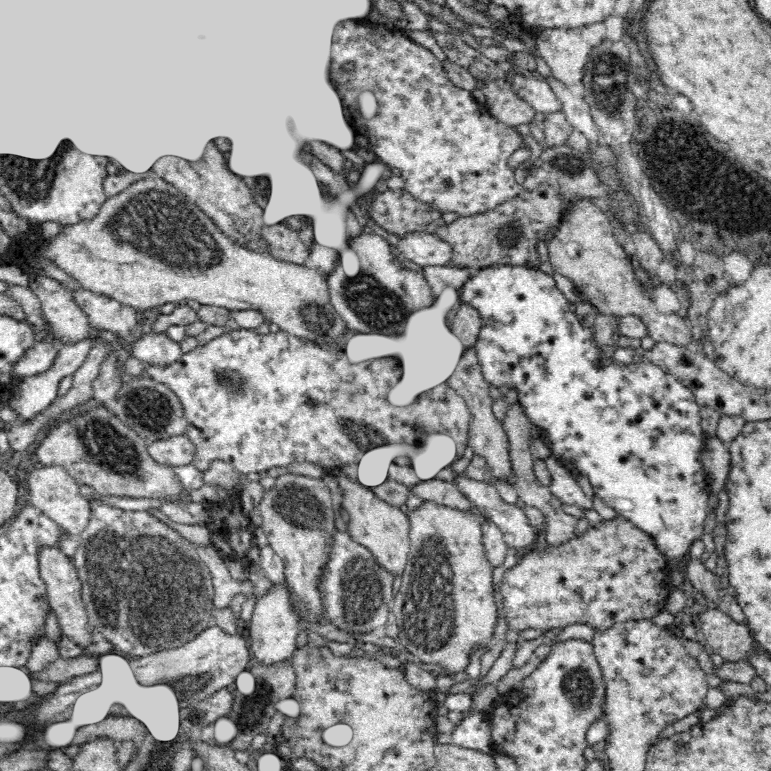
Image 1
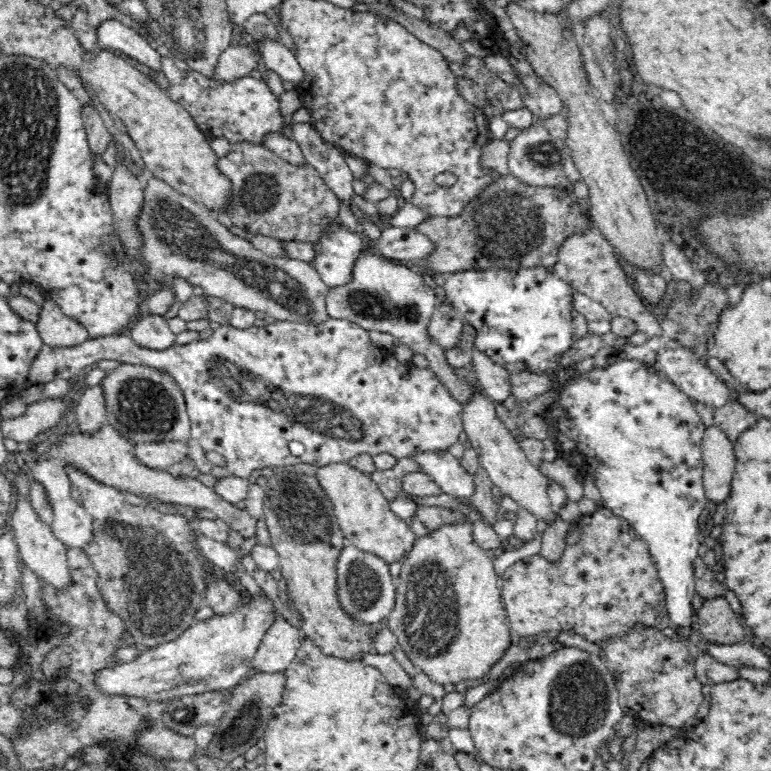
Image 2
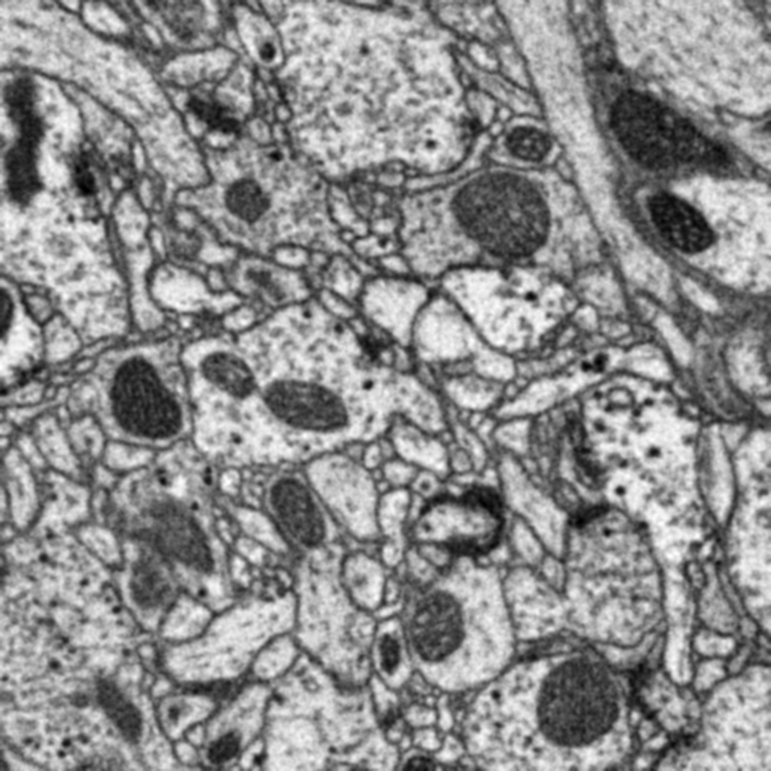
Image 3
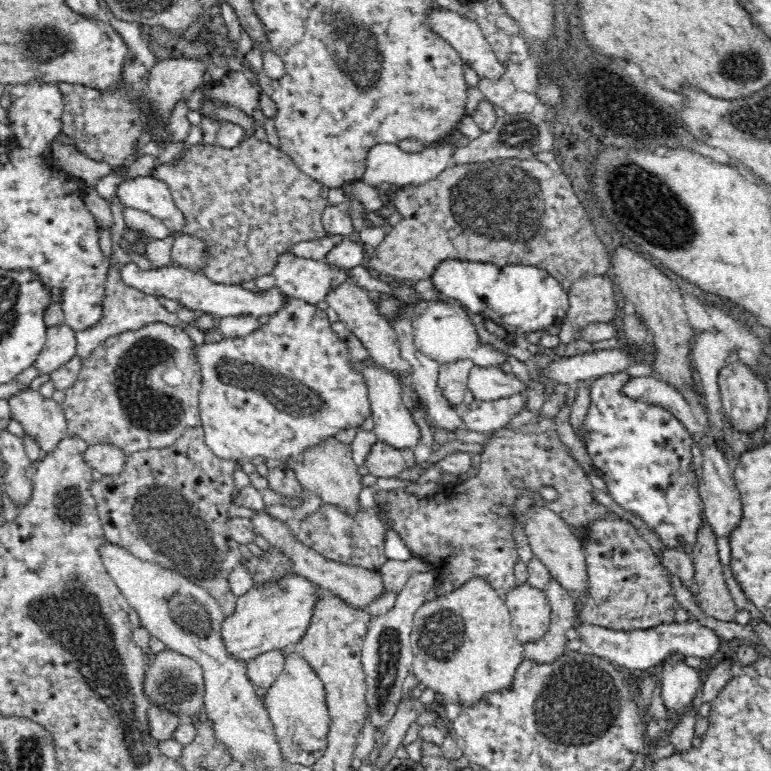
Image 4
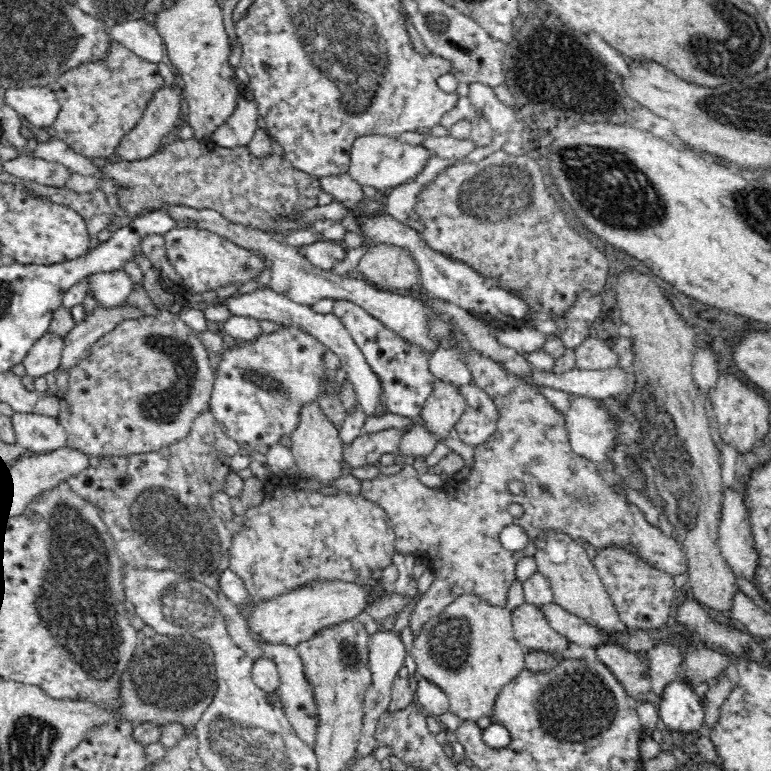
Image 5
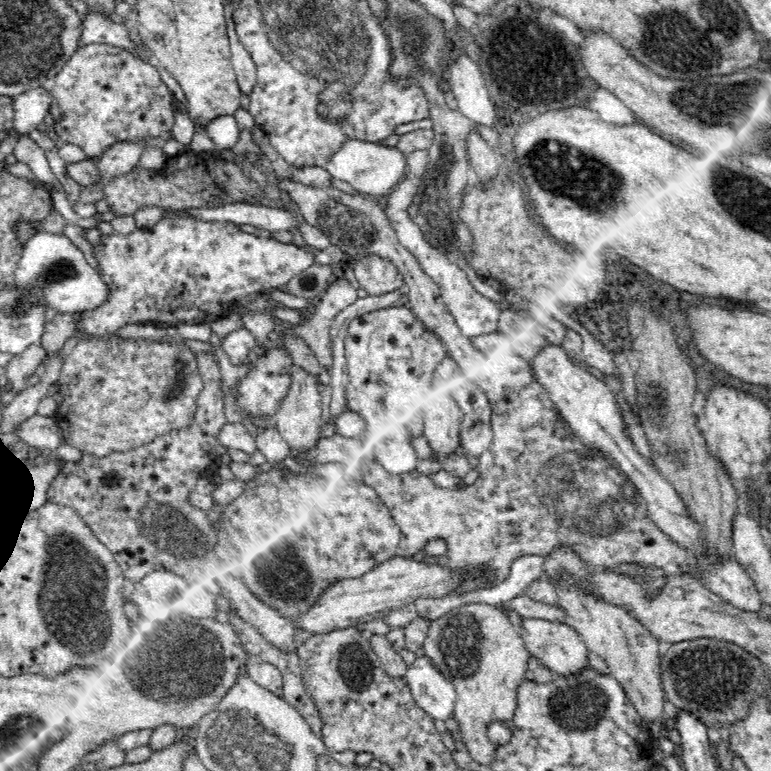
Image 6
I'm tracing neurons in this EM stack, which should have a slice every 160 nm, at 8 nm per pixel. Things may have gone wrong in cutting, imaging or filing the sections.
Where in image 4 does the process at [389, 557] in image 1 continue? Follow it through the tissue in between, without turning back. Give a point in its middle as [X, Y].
[328, 471]

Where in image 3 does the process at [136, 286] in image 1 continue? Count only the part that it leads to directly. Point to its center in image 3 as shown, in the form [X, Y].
[257, 278]

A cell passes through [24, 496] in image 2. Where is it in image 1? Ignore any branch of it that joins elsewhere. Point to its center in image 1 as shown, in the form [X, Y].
[63, 584]

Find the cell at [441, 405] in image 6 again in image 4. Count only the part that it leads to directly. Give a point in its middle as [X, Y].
[453, 378]

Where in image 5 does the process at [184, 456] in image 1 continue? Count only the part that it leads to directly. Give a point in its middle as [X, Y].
[28, 477]

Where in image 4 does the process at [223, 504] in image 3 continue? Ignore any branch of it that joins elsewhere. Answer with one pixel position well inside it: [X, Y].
[357, 587]

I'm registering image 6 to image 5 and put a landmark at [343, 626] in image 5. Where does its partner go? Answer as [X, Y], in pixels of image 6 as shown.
[348, 622]

